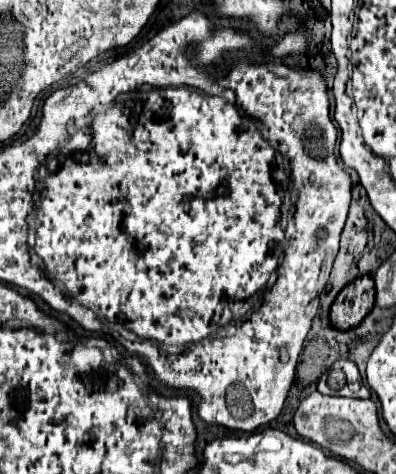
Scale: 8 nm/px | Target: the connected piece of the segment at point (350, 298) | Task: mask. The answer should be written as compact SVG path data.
M372 275L356 277L336 297L330 309L330 319L338 329L352 329L372 311L376 301L376 289Z

